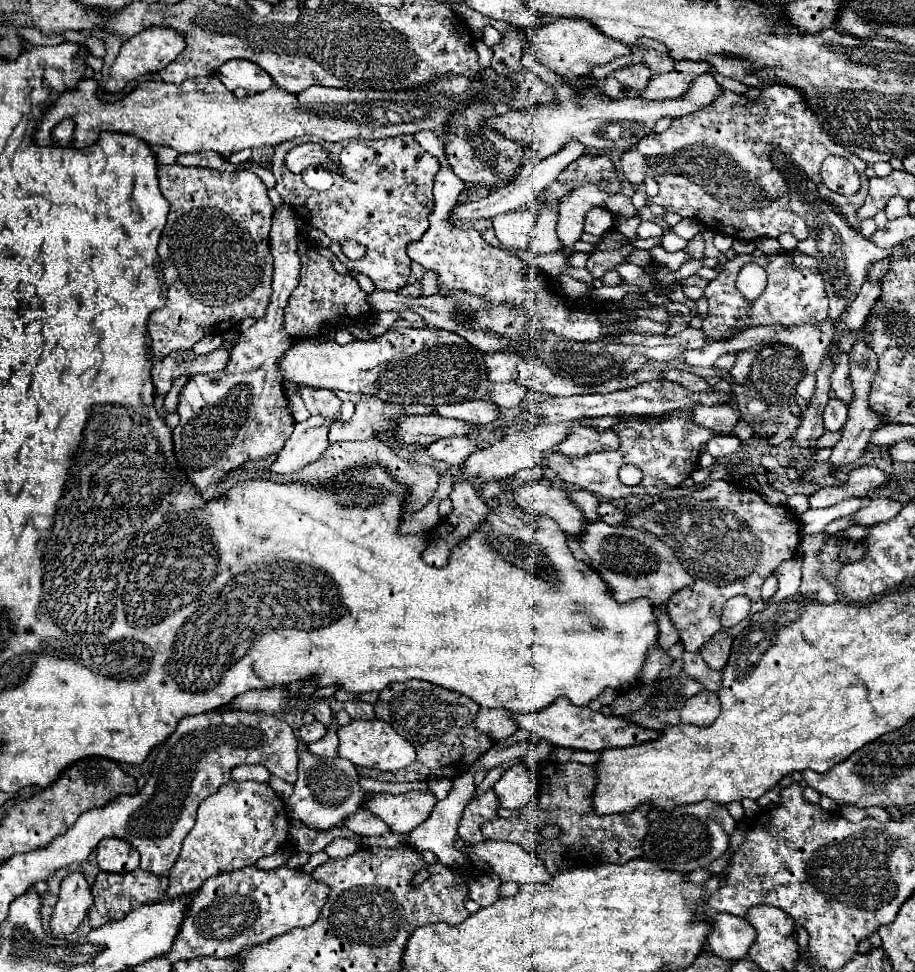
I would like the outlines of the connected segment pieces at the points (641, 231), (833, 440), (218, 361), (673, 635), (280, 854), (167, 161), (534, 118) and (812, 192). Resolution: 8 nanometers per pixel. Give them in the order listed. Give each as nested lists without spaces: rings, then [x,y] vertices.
[[[642,221],[637,228],[636,235],[638,239],[647,239],[650,237],[663,235],[663,229],[652,221]]]
[[[825,431],[824,436],[822,436],[819,440],[816,446],[814,446],[812,449],[802,449],[801,451],[814,451],[818,452],[819,450],[823,448],[832,448],[835,446],[835,444],[840,441],[841,438],[841,432],[830,432]]]
[[[232,329],[228,335],[228,347],[218,347],[216,351],[208,355],[196,355],[192,349],[190,351],[174,351],[172,355],[164,357],[162,361],[154,363],[152,377],[156,385],[158,395],[166,395],[174,383],[176,377],[188,375],[188,373],[214,373],[226,369],[226,363],[230,361],[230,351],[240,339],[240,331]]]
[[[660,607],[658,629],[660,629],[660,633],[658,633],[658,643],[660,643],[662,651],[668,653],[668,649],[670,649],[674,643],[680,641],[680,637],[678,637],[678,631],[676,631],[674,623],[670,621],[670,615],[666,613],[666,607]]]
[[[284,847],[284,849],[276,851],[274,855],[260,857],[260,859],[256,861],[256,867],[260,867],[260,869],[276,869],[276,867],[282,867],[282,865],[286,865],[286,861],[292,857],[292,853],[294,853],[292,847]]]
[[[158,147],[156,149],[156,161],[158,161],[158,165],[172,165],[176,161],[176,157],[178,157],[178,153],[172,151],[170,147]]]
[[[704,73],[698,79],[694,79],[692,87],[680,99],[648,101],[638,97],[638,99],[612,101],[606,95],[602,95],[600,89],[588,89],[582,93],[582,107],[578,107],[574,101],[566,101],[558,105],[538,107],[534,111],[508,111],[500,117],[488,119],[488,127],[508,135],[508,139],[512,141],[528,143],[540,159],[552,155],[552,151],[558,151],[570,139],[578,139],[586,147],[596,147],[596,149],[630,149],[648,133],[652,133],[658,119],[662,117],[678,119],[696,113],[714,103],[720,93],[722,87],[710,73]]]
[[[772,151],[772,159],[790,177],[790,185],[788,185],[790,209],[796,215],[800,215],[810,227],[808,229],[808,239],[800,241],[796,245],[796,251],[802,253],[802,255],[810,255],[818,261],[820,273],[826,281],[826,295],[830,299],[828,321],[836,323],[836,321],[840,321],[846,307],[860,293],[860,287],[862,287],[862,283],[868,275],[870,265],[888,257],[892,251],[890,249],[880,249],[872,241],[866,241],[866,237],[862,237],[858,231],[852,231],[852,227],[848,227],[848,223],[844,223],[844,219],[840,219],[840,215],[836,215],[834,207],[828,207],[828,203],[822,203],[822,199],[818,197],[816,185],[812,181],[804,179],[804,173],[796,171],[796,167],[790,165],[788,159],[784,155],[780,155],[780,151]]]

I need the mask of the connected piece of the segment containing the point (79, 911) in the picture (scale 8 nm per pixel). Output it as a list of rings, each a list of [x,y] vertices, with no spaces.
[[[80,872],[67,874],[60,887],[60,899],[54,905],[50,917],[52,935],[58,937],[74,933],[82,923],[82,919],[86,917],[90,905],[92,905],[92,891],[84,875]]]

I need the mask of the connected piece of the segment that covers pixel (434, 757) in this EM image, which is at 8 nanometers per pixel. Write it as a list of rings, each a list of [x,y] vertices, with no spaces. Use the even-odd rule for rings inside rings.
[[[426,681],[388,685],[380,693],[380,701],[374,705],[374,713],[378,719],[384,719],[386,723],[396,727],[396,731],[400,731],[400,735],[404,735],[408,741],[414,741],[418,753],[416,761],[396,773],[380,773],[378,769],[364,767],[360,767],[358,773],[362,777],[380,781],[430,781],[440,777],[460,777],[482,753],[486,753],[494,745],[488,735],[476,731],[474,727],[478,709],[480,707],[472,699]]]

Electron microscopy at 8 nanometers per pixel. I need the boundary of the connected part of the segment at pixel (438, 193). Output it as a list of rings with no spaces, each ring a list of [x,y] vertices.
[[[420,131],[414,135],[416,143],[422,145],[428,153],[432,153],[436,159],[440,159],[440,171],[436,175],[434,183],[434,209],[430,213],[430,227],[422,235],[420,241],[412,243],[408,247],[408,257],[422,265],[426,271],[438,273],[438,293],[448,295],[452,291],[468,291],[472,295],[478,295],[486,299],[490,305],[500,303],[512,303],[512,307],[524,309],[530,313],[532,329],[530,329],[530,343],[542,341],[544,333],[554,333],[558,337],[568,337],[575,341],[598,341],[606,337],[608,325],[616,323],[628,323],[636,321],[638,317],[630,317],[630,311],[636,309],[650,309],[652,305],[646,299],[640,299],[638,303],[624,303],[624,301],[600,301],[598,305],[592,305],[590,309],[586,301],[582,299],[570,299],[562,295],[556,289],[554,277],[546,275],[540,267],[528,265],[526,261],[508,255],[506,251],[490,247],[476,229],[472,227],[458,227],[454,225],[448,215],[452,207],[456,205],[456,197],[460,195],[464,181],[456,177],[456,173],[444,163],[444,143],[434,131]]]

